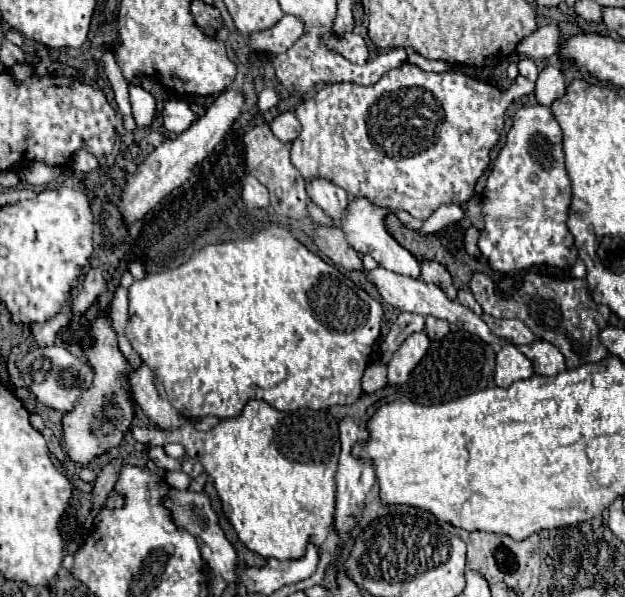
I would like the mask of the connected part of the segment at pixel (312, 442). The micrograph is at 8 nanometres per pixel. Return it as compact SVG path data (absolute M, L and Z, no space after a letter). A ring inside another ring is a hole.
M250 399L238 417L222 419L222 423L218 423L210 431L196 431L192 423L186 423L176 431L164 431L156 427L134 427L132 435L140 443L150 441L150 447L166 443L184 445L186 455L198 459L204 465L204 471L214 479L226 517L236 529L240 541L250 551L266 559L298 559L304 557L308 541L314 541L318 547L326 541L328 529L334 523L334 475L340 455L338 421L328 411L298 409L286 413L270 407L262 399Z

